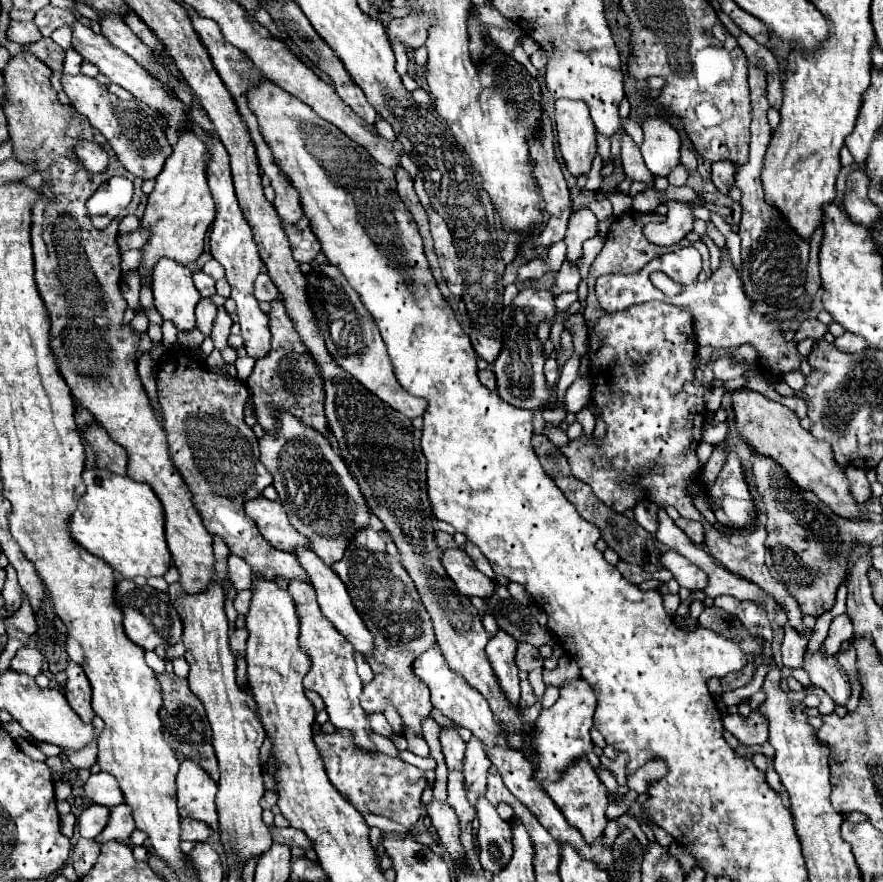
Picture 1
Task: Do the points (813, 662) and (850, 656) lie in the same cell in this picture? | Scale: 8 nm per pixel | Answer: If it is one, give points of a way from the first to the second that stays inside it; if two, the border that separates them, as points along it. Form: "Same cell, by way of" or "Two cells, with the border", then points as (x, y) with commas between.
Two cells, with the border (835, 655), (836, 659), (840, 662), (841, 668), (845, 669), (845, 674), (849, 677), (850, 681)

